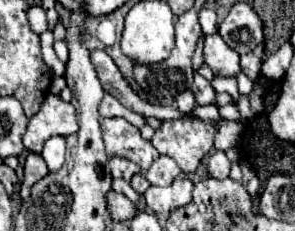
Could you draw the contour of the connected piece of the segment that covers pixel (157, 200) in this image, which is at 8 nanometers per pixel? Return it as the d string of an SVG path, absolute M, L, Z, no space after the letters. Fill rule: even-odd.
M177 176L171 186L149 186L145 192L147 208L155 214L169 214L175 208L181 208L191 202L193 182L187 176Z

